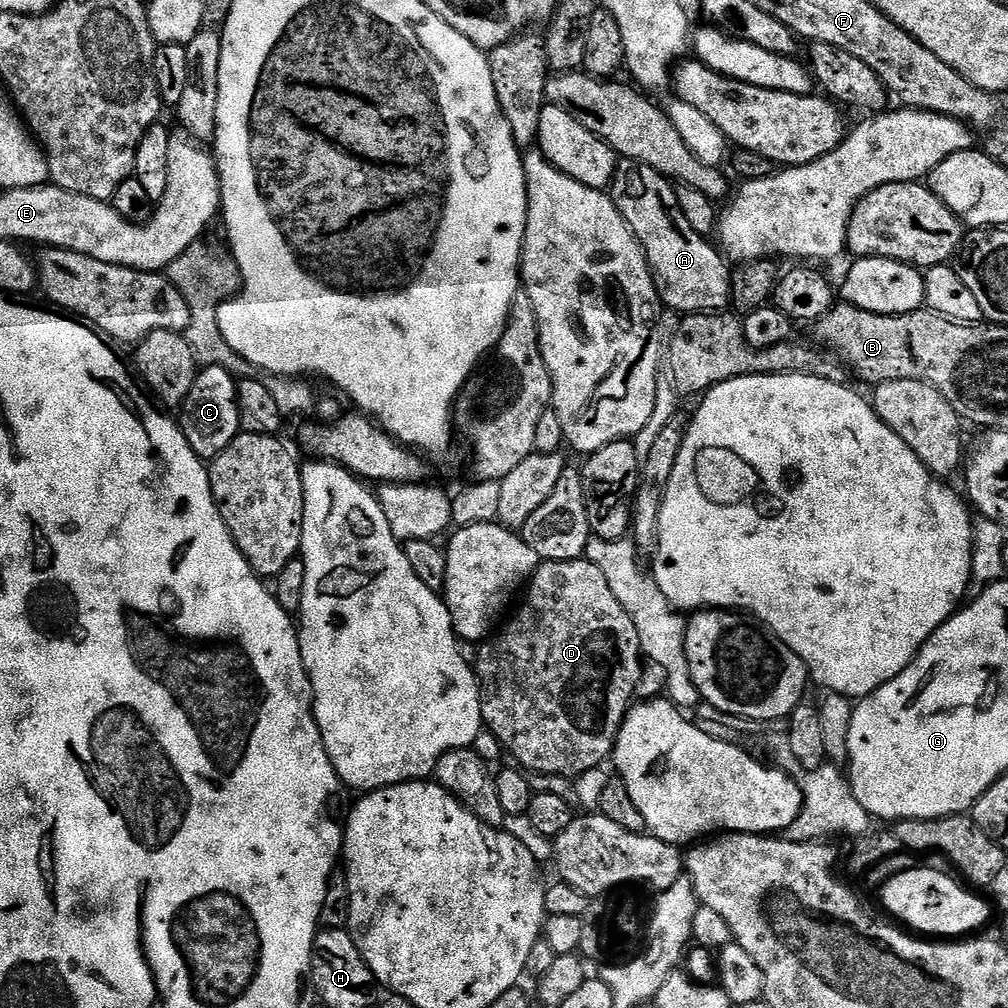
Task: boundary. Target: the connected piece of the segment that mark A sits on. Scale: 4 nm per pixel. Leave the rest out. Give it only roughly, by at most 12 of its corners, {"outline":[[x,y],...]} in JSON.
{"outline":[[617,171],[616,209],[665,309],[727,309],[729,265],[690,226],[673,181]]}

